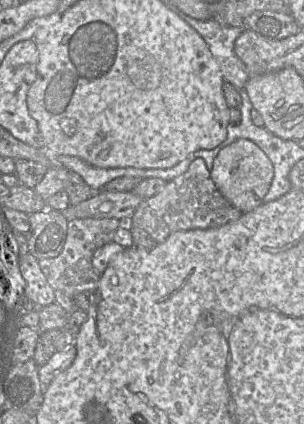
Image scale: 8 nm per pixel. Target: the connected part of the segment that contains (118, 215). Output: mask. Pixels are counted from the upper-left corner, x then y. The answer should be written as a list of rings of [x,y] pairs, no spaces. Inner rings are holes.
[[[98,191],[90,199],[78,205],[70,205],[62,211],[62,214],[68,221],[85,218],[115,218],[127,222],[133,217],[141,202],[142,198],[132,191]]]

